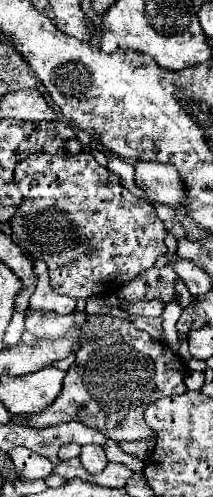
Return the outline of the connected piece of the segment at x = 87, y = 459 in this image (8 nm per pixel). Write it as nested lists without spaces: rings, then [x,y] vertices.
[[[87,444],[87,446],[81,448],[81,464],[85,466],[87,472],[99,474],[107,463],[108,459],[105,450],[103,450],[101,446],[97,446],[97,444]]]

